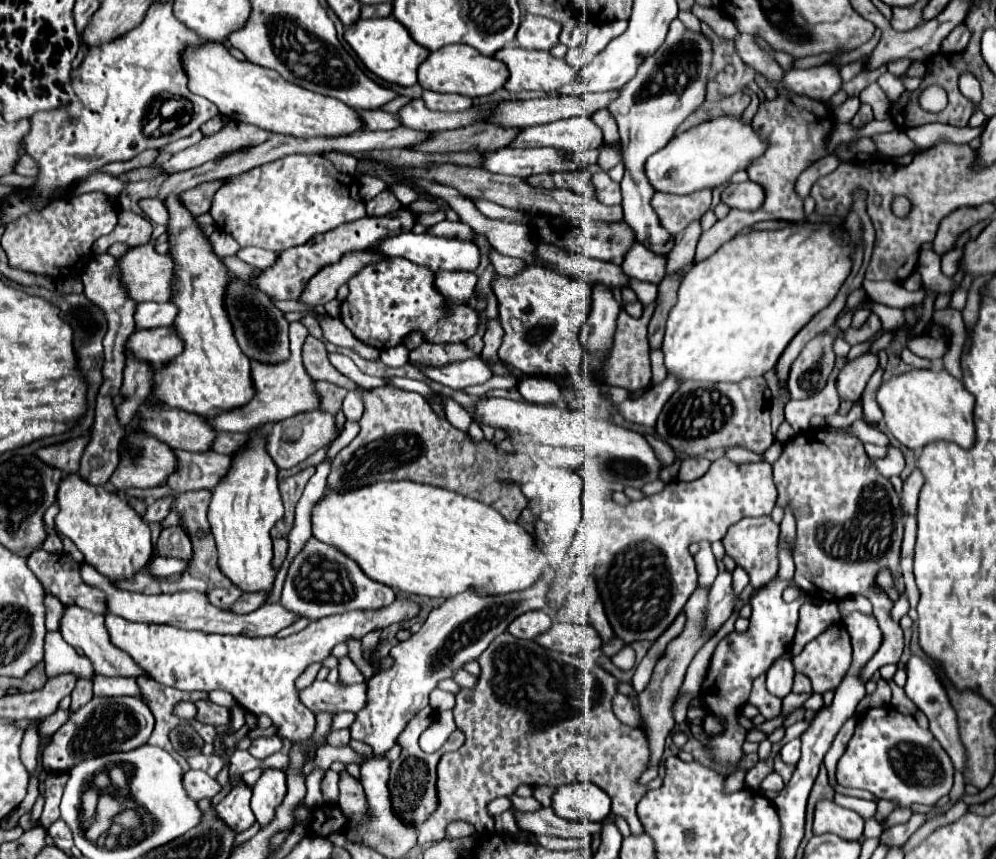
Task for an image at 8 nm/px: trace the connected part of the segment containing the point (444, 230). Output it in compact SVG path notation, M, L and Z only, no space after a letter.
M442 220L442 222L426 228L426 234L444 236L444 238L460 238L460 240L472 240L472 242L476 242L476 232L468 224L464 224L464 222Z

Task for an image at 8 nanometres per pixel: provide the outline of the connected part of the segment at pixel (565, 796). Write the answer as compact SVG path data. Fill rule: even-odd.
M572 782L556 788L552 810L572 822L602 822L610 814L610 798L592 782Z

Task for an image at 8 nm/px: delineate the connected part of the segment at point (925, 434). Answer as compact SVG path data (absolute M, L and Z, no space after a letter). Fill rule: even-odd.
M910 370L892 376L880 384L876 402L884 412L886 430L910 450L920 450L934 440L956 442L962 448L974 444L974 396L946 370Z

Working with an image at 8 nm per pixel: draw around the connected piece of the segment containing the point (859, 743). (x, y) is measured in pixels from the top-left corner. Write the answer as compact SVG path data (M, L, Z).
M892 706L870 708L858 718L854 736L839 759L836 779L840 786L862 788L876 798L894 800L898 806L934 806L952 788L954 766L930 730L922 730L914 716L902 716Z

